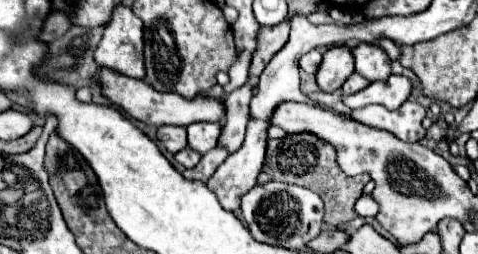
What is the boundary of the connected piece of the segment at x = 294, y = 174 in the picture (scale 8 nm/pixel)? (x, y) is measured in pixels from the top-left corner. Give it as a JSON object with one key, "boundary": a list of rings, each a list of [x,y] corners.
{"boundary":[[[288,134],[284,140],[268,140],[266,162],[258,176],[258,184],[266,184],[270,180],[304,186],[304,188],[310,188],[316,194],[320,194],[320,198],[324,200],[324,206],[326,206],[324,222],[328,226],[338,226],[338,224],[350,222],[358,216],[354,212],[354,202],[360,198],[362,186],[370,180],[370,176],[348,178],[336,162],[334,146],[328,146],[328,142],[314,138],[314,134]]]}

